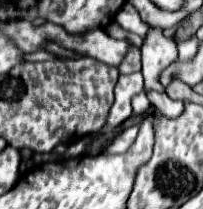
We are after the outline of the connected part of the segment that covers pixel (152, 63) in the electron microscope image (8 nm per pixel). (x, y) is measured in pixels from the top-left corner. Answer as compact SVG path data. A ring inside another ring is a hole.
M151 27L142 44L142 74L145 91L164 92L162 84L156 82L158 74L178 58L178 48L174 40L164 38L163 29Z

